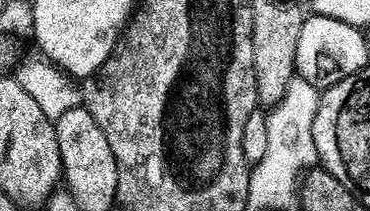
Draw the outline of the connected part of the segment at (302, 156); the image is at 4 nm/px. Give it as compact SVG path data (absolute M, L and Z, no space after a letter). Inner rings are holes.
M295 80L286 94L286 99L269 115L268 154L262 164L253 167L250 176L250 193L258 194L294 194L299 193L303 185L302 173L319 165L318 149L314 139L314 125L318 116L319 91L312 84Z

